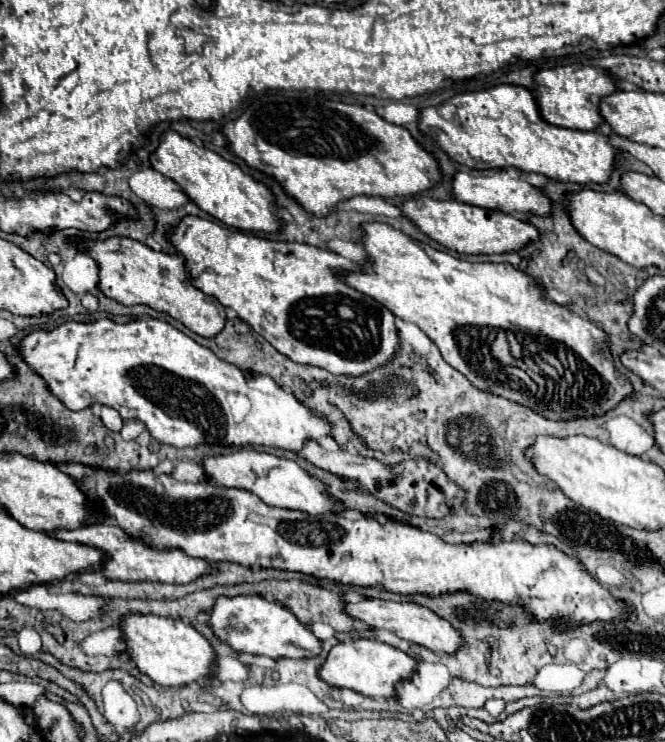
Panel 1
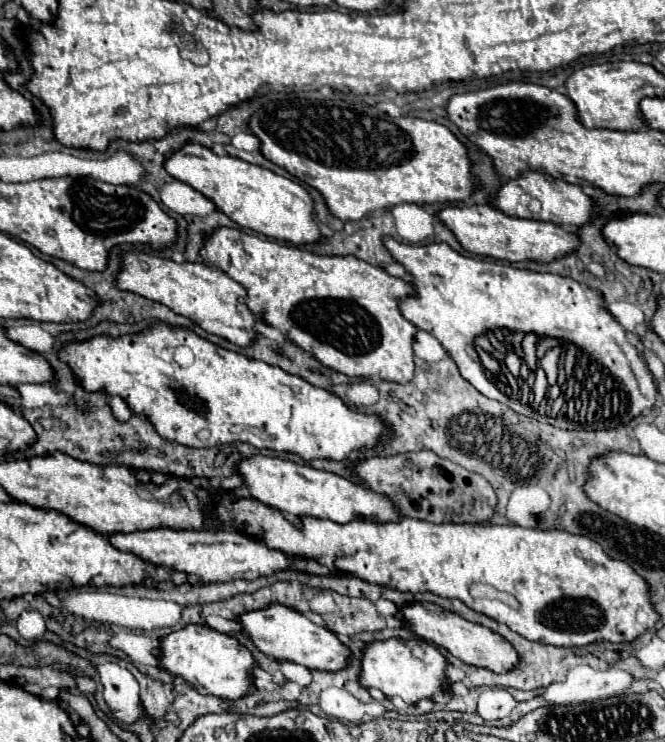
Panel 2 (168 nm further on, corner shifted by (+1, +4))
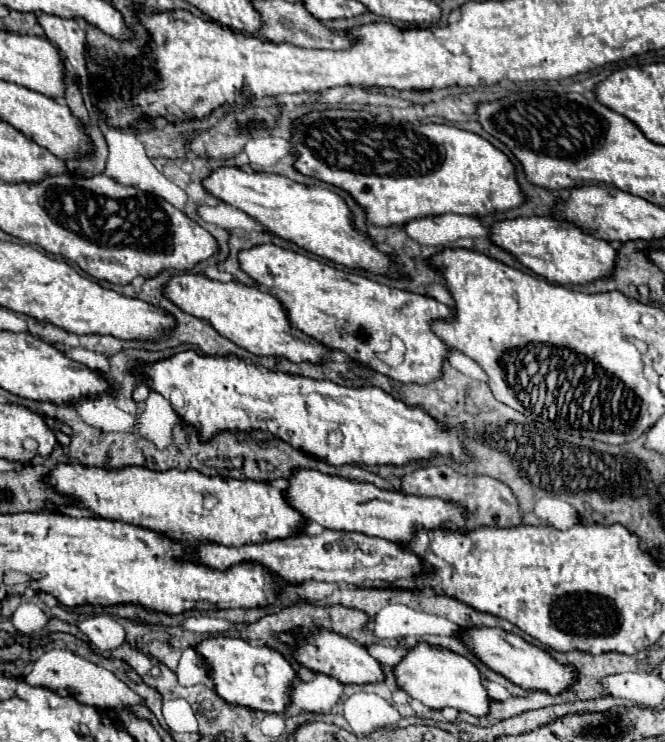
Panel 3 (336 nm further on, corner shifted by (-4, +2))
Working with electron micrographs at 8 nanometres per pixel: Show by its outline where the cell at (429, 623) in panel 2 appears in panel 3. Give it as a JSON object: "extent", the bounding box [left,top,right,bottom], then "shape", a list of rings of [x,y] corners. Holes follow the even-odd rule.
{"extent":[462,628,578,696],"shape":[[[468,628],[468,630],[464,630],[462,640],[472,652],[476,652],[476,656],[488,668],[500,672],[502,676],[506,676],[510,682],[514,682],[516,686],[520,686],[524,690],[540,690],[550,696],[556,696],[578,682],[576,666],[562,664],[556,658],[552,658],[546,650],[542,650],[534,644],[528,644],[520,636],[504,632],[500,628]]]}

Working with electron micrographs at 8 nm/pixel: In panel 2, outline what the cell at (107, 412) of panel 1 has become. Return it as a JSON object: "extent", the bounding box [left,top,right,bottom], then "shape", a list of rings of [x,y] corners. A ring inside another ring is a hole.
{"extent":[109,396,131,422],"shape":[[[111,396],[109,398],[109,406],[111,406],[111,412],[113,412],[113,416],[119,420],[119,422],[127,422],[129,418],[131,418],[131,410],[129,410],[129,406],[123,402],[123,398],[119,398],[119,396]]]}

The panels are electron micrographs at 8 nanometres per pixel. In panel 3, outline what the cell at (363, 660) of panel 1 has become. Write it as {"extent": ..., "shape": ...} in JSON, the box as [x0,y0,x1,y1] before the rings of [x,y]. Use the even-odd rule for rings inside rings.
{"extent":[394,642,492,718],"shape":[[[420,642],[416,648],[408,652],[408,656],[394,668],[394,676],[398,686],[414,700],[420,700],[424,706],[442,710],[446,706],[456,708],[460,712],[468,712],[476,718],[488,716],[492,698],[484,686],[484,678],[480,670],[466,658],[448,648],[434,646],[428,642]]]}

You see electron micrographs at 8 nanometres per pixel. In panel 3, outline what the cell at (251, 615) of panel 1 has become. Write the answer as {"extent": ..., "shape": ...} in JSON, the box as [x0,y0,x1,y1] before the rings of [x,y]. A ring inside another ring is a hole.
{"extent":[294,632,384,684],"shape":[[[316,632],[308,638],[304,636],[294,636],[294,658],[304,664],[306,668],[318,672],[318,674],[328,674],[342,684],[370,684],[370,682],[384,682],[384,672],[380,668],[380,662],[368,654],[368,650],[340,634],[334,632]]]}

